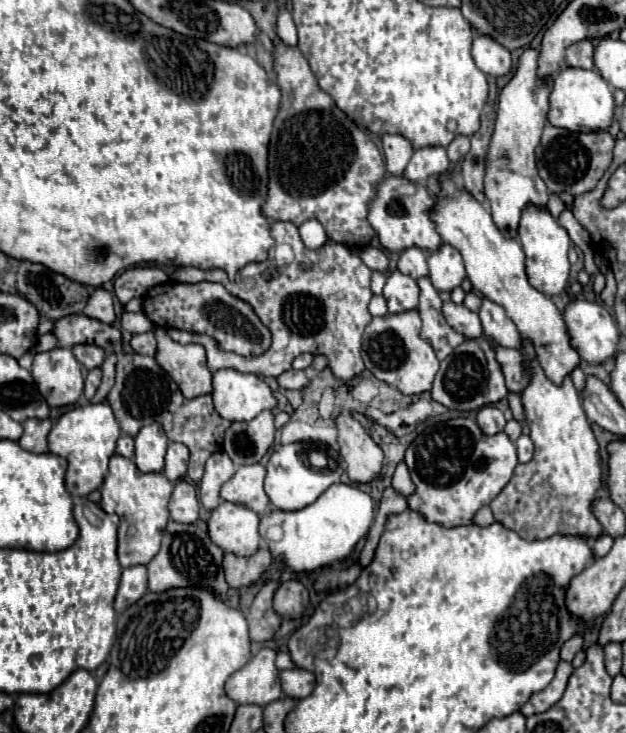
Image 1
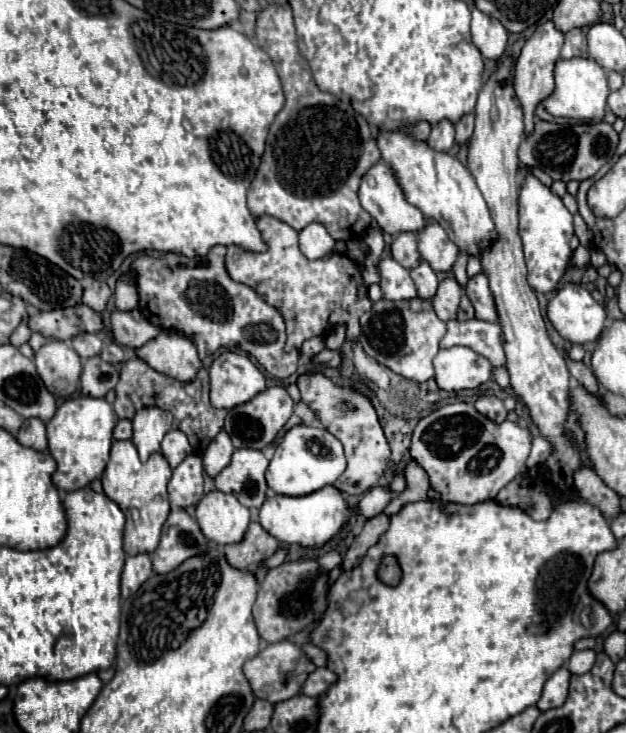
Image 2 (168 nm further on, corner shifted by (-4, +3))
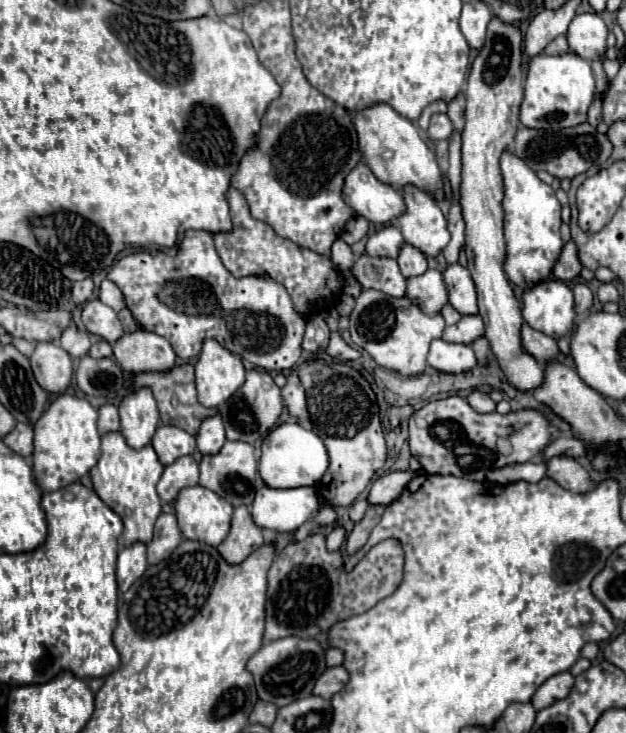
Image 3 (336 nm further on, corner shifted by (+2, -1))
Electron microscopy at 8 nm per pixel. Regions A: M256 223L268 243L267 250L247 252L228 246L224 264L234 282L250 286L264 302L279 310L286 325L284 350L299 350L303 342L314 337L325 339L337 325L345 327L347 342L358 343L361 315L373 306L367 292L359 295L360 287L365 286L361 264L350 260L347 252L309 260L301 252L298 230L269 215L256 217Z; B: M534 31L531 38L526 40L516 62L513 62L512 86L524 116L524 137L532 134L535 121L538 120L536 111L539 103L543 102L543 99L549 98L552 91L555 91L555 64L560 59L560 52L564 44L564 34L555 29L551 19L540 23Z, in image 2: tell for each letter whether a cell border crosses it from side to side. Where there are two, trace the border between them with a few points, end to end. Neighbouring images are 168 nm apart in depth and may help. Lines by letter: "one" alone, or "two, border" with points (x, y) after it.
A: one
B: one

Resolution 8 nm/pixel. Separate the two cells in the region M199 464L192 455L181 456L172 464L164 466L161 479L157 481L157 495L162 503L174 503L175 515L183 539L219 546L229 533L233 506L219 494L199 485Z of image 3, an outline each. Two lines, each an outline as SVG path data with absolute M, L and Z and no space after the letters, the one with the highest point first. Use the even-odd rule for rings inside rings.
M192 455L181 456L172 464L164 466L161 479L157 481L157 495L162 503L174 503L180 490L199 485L199 464Z
M195 485L180 490L175 498L174 505L174 513L183 539L204 542L214 547L219 546L221 541L225 540L227 533L229 533L234 509L225 498L221 498L213 490Z

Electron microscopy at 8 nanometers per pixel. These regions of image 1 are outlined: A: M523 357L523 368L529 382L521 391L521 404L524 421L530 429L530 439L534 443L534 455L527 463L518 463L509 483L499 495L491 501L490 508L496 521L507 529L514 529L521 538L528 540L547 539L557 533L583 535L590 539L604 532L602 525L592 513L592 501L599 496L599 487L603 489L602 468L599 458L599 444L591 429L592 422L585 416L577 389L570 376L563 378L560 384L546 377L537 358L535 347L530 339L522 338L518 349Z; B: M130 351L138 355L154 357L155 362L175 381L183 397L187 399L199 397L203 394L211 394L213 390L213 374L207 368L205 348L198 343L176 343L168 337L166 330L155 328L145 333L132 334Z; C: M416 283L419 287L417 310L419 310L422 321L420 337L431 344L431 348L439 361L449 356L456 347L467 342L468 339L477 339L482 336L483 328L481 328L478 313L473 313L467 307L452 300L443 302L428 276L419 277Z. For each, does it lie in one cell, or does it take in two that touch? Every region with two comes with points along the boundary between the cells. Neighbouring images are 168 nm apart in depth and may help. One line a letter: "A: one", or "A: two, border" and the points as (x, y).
A: one
B: two, border (155, 329), (154, 339), (156, 346), (154, 356)
C: two, border (444, 302), (441, 306), (443, 319), (450, 326), (469, 338)

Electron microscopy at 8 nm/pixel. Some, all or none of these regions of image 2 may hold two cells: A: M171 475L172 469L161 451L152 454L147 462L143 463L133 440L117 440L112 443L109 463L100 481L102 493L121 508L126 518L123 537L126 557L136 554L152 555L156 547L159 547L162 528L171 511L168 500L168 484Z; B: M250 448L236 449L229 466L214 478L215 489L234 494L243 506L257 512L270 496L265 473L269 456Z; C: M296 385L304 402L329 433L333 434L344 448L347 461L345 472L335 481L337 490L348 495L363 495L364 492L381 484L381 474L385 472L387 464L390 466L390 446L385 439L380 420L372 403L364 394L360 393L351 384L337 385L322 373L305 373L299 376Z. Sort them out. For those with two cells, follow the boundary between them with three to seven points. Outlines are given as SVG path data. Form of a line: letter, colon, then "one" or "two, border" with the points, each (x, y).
A: one
B: one
C: one

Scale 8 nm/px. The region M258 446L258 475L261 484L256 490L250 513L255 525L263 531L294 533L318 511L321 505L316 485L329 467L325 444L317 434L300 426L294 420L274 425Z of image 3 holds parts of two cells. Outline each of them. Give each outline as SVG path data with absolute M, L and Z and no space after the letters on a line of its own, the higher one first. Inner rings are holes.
M294 420L274 425L261 439L261 454L258 446L258 475L267 487L288 489L316 487L329 467L329 455L325 444L317 434L300 426Z
M259 484L250 513L255 525L263 531L294 533L320 508L321 501L314 487L278 489Z

